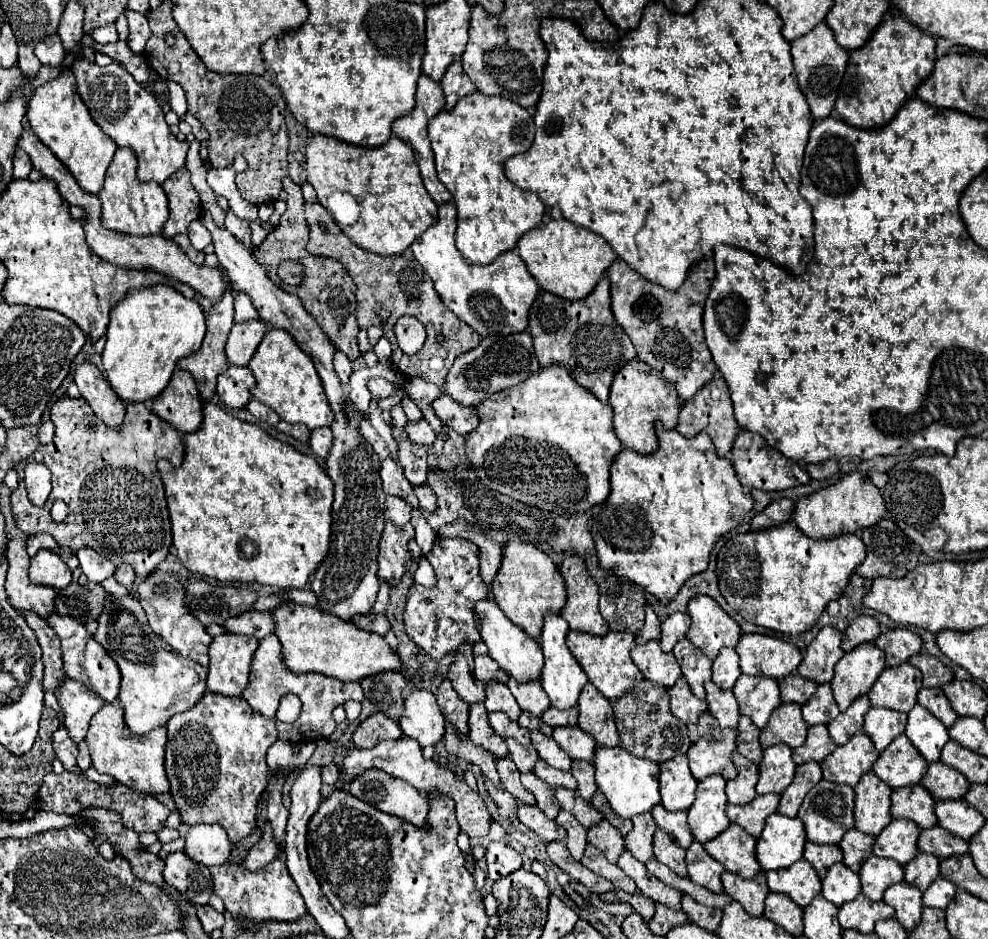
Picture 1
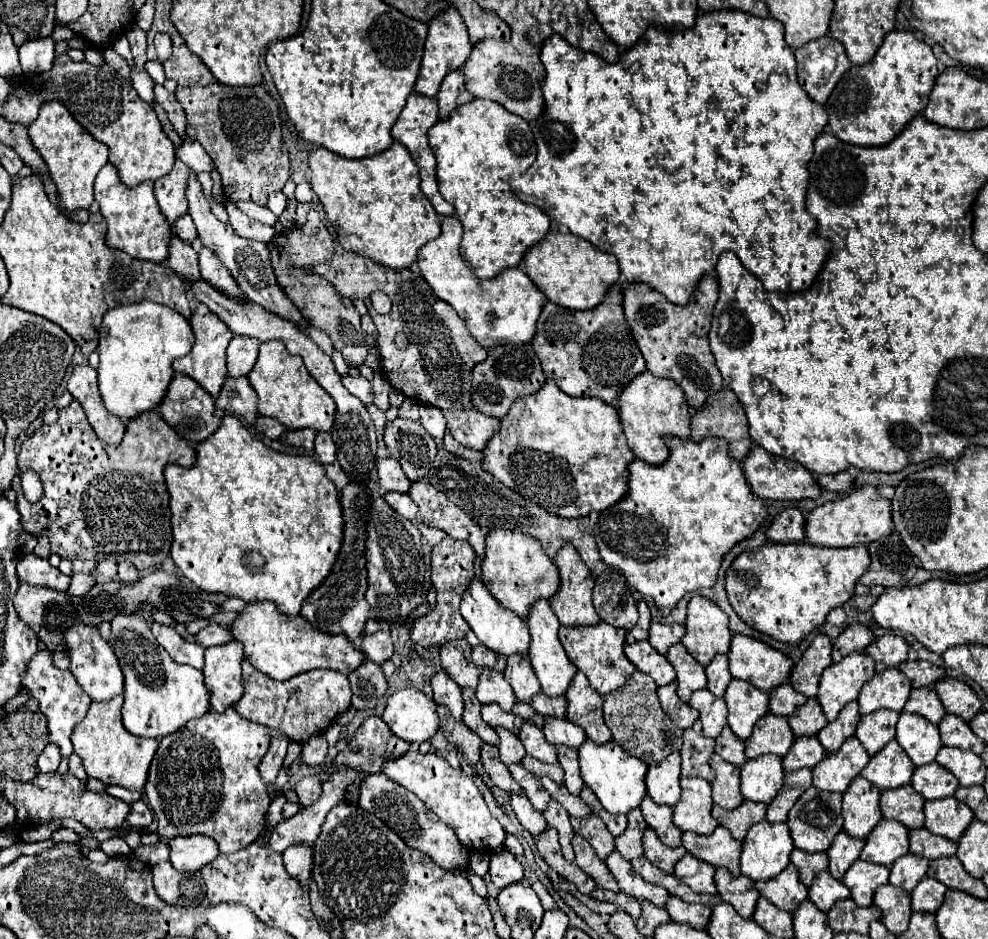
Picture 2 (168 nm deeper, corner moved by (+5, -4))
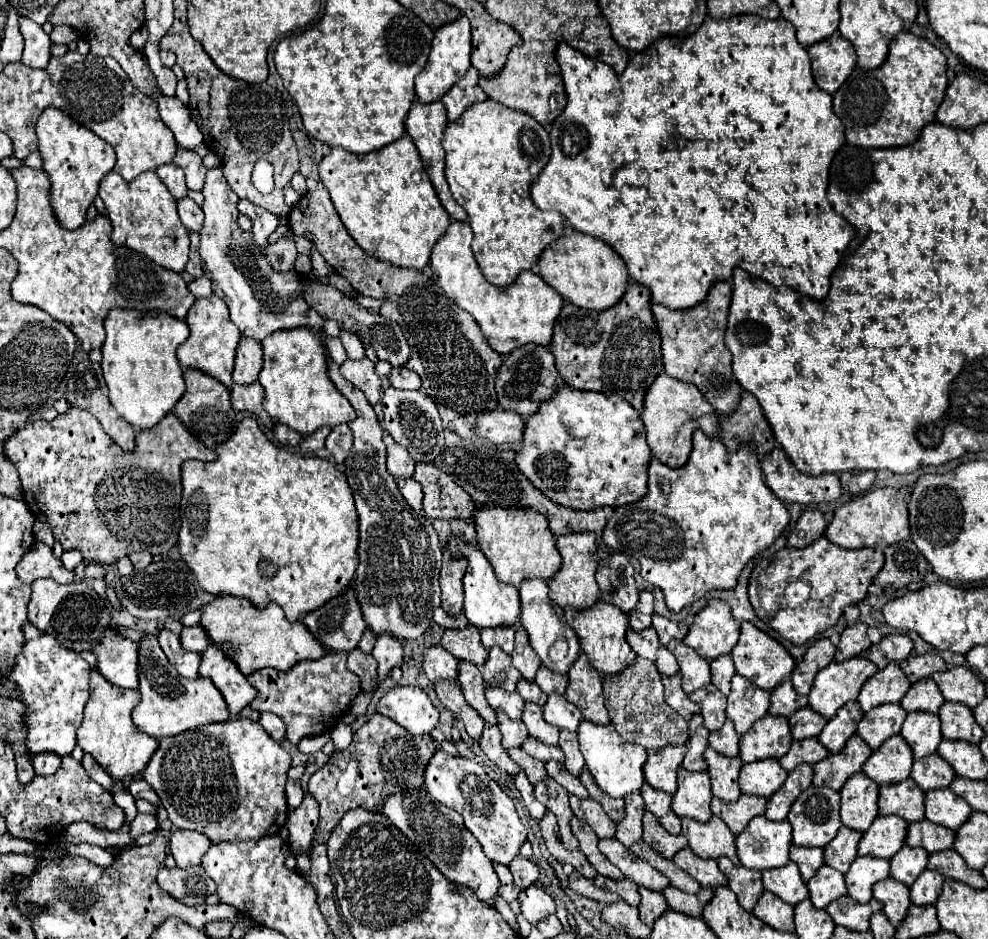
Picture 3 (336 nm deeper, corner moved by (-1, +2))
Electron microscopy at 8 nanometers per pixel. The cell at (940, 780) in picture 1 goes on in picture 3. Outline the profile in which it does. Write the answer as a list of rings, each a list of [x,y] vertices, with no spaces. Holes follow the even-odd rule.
[[[937,753],[927,755],[923,759],[917,759],[913,763],[913,771],[911,771],[911,779],[927,793],[933,789],[943,789],[949,787],[951,781],[955,777],[953,767],[939,757]]]

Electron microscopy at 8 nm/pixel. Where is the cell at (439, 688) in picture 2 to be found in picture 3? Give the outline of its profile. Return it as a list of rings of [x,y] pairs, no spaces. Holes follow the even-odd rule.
[[[431,645],[423,655],[423,669],[431,681],[437,681],[437,679],[457,681],[457,673],[459,673],[457,665],[459,665],[459,659],[453,657],[441,645]]]

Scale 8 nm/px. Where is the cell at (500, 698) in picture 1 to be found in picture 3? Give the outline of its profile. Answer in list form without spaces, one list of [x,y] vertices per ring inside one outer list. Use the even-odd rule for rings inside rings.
[[[489,649],[489,657],[483,663],[483,679],[487,687],[501,687],[505,691],[515,691],[515,685],[521,677],[519,669],[513,667],[511,657],[503,649]]]

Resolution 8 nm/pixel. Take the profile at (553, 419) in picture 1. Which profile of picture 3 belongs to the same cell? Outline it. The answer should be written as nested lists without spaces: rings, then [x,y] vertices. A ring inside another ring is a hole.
[[[565,387],[527,419],[523,449],[517,453],[517,467],[537,489],[547,493],[547,497],[559,505],[581,511],[591,511],[605,505],[619,507],[635,503],[647,493],[647,465],[653,455],[645,437],[647,433],[641,415],[631,409],[623,397],[607,393],[583,393]]]

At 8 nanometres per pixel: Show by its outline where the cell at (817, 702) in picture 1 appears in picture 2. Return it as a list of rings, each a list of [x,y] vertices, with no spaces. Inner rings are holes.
[[[815,697],[807,699],[805,705],[799,707],[799,711],[795,711],[793,715],[787,717],[791,731],[795,733],[795,737],[801,735],[817,735],[829,721],[823,715],[823,709],[819,705],[819,701]]]

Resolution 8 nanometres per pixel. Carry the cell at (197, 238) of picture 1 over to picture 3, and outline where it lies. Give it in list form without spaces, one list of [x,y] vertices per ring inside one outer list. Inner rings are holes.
[[[183,197],[183,201],[177,201],[177,211],[179,211],[179,217],[181,217],[183,225],[189,231],[201,231],[203,211],[191,197]]]

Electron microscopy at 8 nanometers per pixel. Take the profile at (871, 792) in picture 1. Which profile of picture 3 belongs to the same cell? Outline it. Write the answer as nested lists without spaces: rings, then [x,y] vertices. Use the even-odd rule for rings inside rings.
[[[857,773],[843,785],[839,793],[841,793],[841,823],[845,827],[865,833],[879,815],[877,809],[879,785],[871,781],[867,775]]]

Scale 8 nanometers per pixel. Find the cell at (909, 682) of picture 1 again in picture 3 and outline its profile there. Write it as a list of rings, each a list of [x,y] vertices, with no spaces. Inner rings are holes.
[[[889,663],[885,669],[877,671],[873,677],[865,681],[857,701],[861,709],[867,713],[883,703],[899,703],[901,697],[909,691],[909,687],[911,683],[905,677],[905,673],[899,669],[899,665]]]

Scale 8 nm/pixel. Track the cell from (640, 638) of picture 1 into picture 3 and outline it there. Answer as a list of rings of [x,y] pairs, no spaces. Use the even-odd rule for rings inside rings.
[[[641,591],[639,593],[639,605],[629,613],[629,625],[635,631],[641,631],[651,625],[653,619],[653,593]]]

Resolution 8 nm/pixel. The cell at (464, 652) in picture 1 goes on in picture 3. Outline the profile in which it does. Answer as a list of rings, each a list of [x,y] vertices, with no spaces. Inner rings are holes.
[[[467,625],[465,629],[445,629],[441,645],[457,659],[471,661],[477,667],[483,665],[487,659],[487,649],[483,647],[479,639],[479,629],[475,629],[475,625]]]

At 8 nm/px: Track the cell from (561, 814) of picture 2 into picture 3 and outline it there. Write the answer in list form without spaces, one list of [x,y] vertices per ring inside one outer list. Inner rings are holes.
[[[547,777],[547,779],[543,779],[543,783],[535,785],[535,797],[557,817],[559,835],[561,835],[563,845],[567,849],[577,849],[579,843],[577,843],[577,839],[575,839],[575,835],[571,833],[571,827],[569,827],[569,819],[573,817],[573,813],[571,813],[571,807],[569,807],[567,791],[555,779]]]

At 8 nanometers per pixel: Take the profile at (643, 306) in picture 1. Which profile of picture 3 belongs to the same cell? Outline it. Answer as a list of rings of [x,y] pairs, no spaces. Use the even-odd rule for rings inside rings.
[[[717,281],[707,299],[687,311],[671,311],[663,305],[653,303],[653,315],[661,333],[663,365],[665,373],[673,379],[693,383],[705,395],[707,401],[721,413],[727,415],[737,409],[741,397],[741,385],[731,371],[731,351],[725,345],[725,327],[731,305],[731,285]]]

